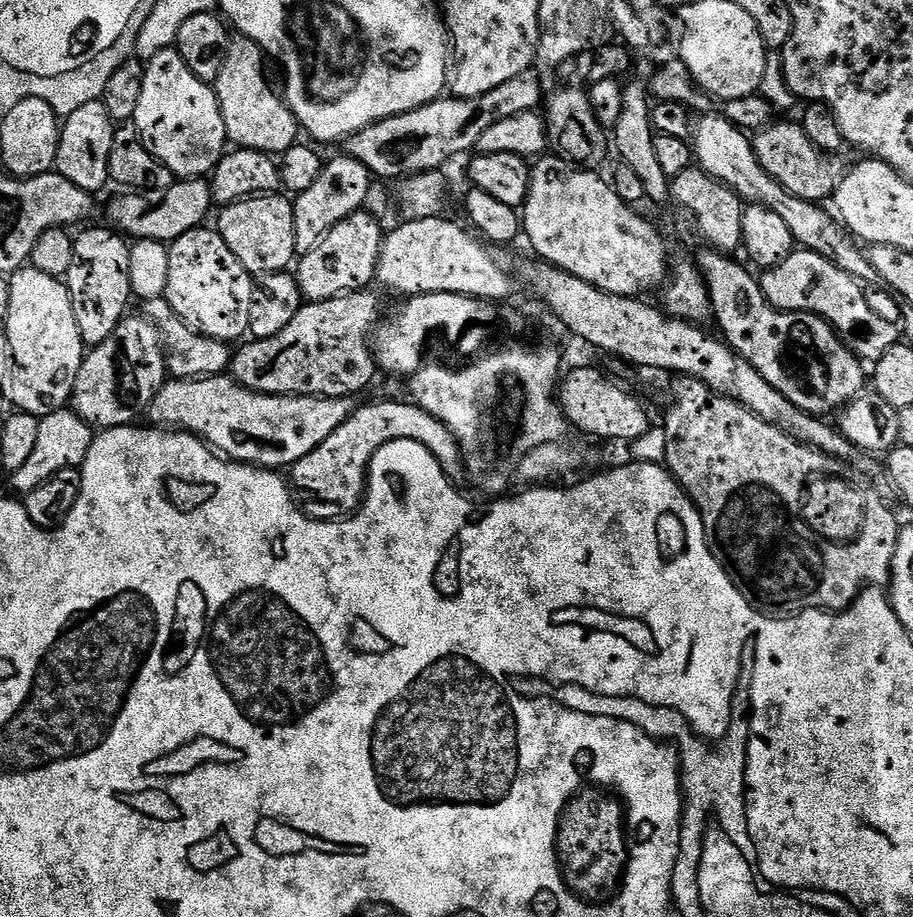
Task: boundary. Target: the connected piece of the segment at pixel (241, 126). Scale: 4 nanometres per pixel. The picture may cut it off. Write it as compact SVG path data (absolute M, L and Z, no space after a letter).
M239 34L233 35L228 42L222 70L214 82L214 91L222 110L226 134L236 148L283 154L298 143L299 136L296 135L301 135L302 129L285 104L283 95L272 89L264 64L264 52L253 40Z

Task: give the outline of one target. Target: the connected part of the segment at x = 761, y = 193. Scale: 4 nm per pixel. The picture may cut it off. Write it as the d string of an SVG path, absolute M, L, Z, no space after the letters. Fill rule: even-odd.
M704 114L699 119L697 124L695 121L690 143L695 163L703 172L710 174L728 188L733 188L745 205L760 204L763 208L776 212L778 218L786 222L793 241L801 249L827 256L843 272L861 282L877 279L874 266L870 266L867 255L855 248L857 245L850 239L844 225L829 209L828 213L819 203L791 196L777 180L766 174L766 170L762 170L752 149L749 133L745 129L731 124L723 114Z

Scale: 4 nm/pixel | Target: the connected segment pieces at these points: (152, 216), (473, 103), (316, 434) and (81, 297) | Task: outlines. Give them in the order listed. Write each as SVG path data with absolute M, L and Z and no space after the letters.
M180 178L168 187L164 192L145 192L143 194L129 191L127 194L120 194L117 200L108 204L108 216L111 227L119 230L125 237L136 240L163 240L171 242L190 230L201 227L208 216L208 211L214 208L212 189L209 181L204 178Z
M529 70L518 74L518 78L510 78L510 82L502 82L502 86L494 86L494 90L478 98L452 96L431 100L420 108L374 122L349 136L343 141L342 148L350 158L362 162L373 177L381 176L384 180L396 182L420 172L443 169L447 160L463 152L471 153L479 145L482 134L486 134L494 122L536 112L545 96L539 74L536 70Z
M231 375L201 376L198 380L165 379L164 385L154 394L152 405L146 416L153 425L168 430L191 432L199 436L209 448L221 457L237 464L252 464L255 468L284 470L306 458L310 450L322 446L346 418L354 411L353 401L348 398L326 398L325 396L271 396L265 392L251 392Z
M108 226L86 229L81 236L77 235L74 239L74 263L70 265L66 283L74 306L74 322L78 322L78 334L82 338L82 342L86 346L106 342L106 338L110 338L110 334L114 334L114 330L129 311L128 300L133 299L130 286L129 241L119 231Z

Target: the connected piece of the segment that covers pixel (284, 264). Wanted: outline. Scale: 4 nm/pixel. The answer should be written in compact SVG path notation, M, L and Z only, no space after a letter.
M257 194L219 209L219 234L226 246L230 246L234 258L238 258L248 272L265 276L293 267L298 256L294 238L294 204L287 198L284 194Z

